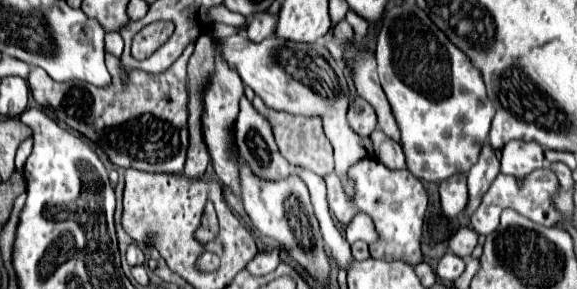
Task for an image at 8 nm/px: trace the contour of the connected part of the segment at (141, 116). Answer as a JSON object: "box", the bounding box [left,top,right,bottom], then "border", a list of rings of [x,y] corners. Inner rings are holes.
{"box":[30,47,194,173],"border":[[[186,47],[180,59],[164,73],[146,73],[134,69],[128,73],[126,83],[124,69],[110,51],[106,51],[106,67],[112,75],[110,85],[94,87],[84,81],[54,81],[40,67],[30,71],[30,89],[38,105],[50,107],[52,113],[68,127],[84,133],[96,141],[110,161],[118,167],[134,167],[142,171],[182,173],[188,147],[188,77],[186,63],[194,47]]]}

